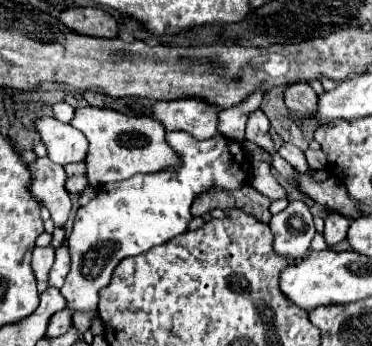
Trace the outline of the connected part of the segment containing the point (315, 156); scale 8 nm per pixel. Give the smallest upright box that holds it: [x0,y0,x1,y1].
[305,149,327,170]

